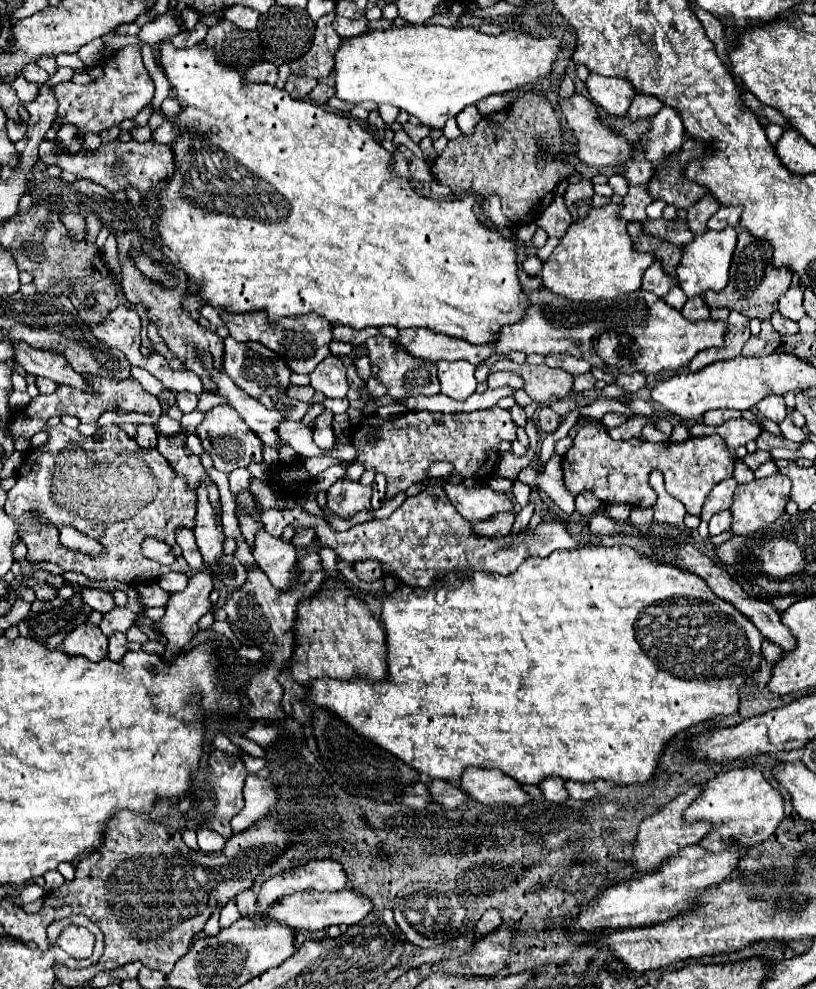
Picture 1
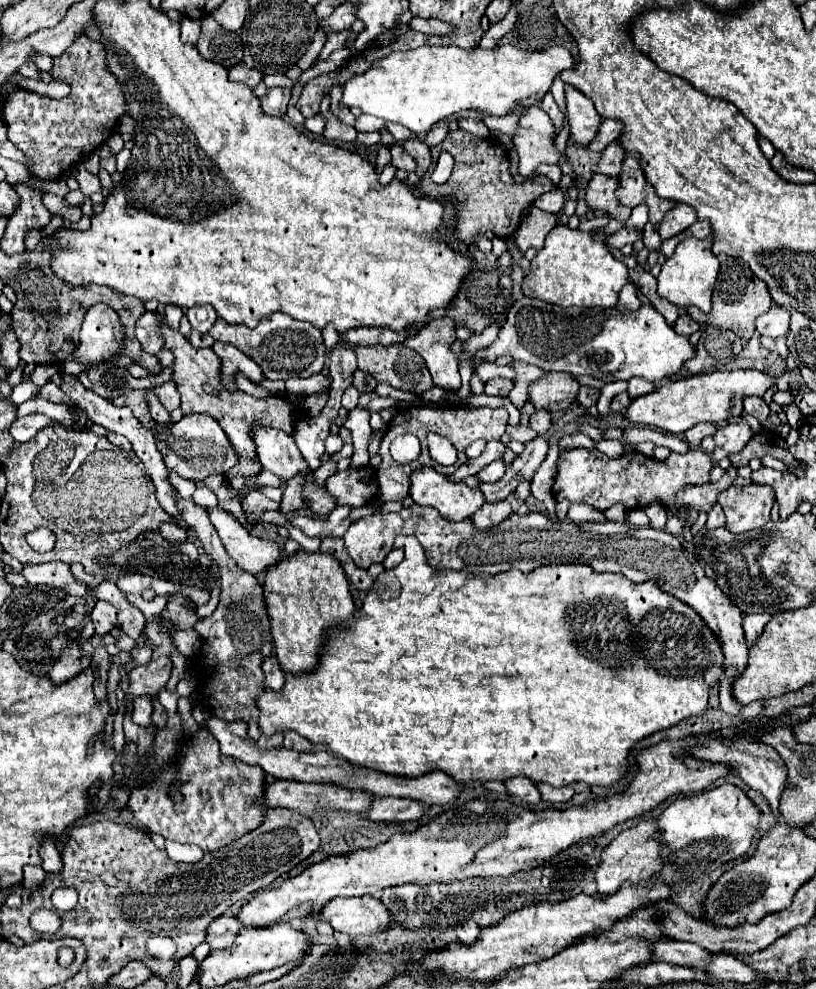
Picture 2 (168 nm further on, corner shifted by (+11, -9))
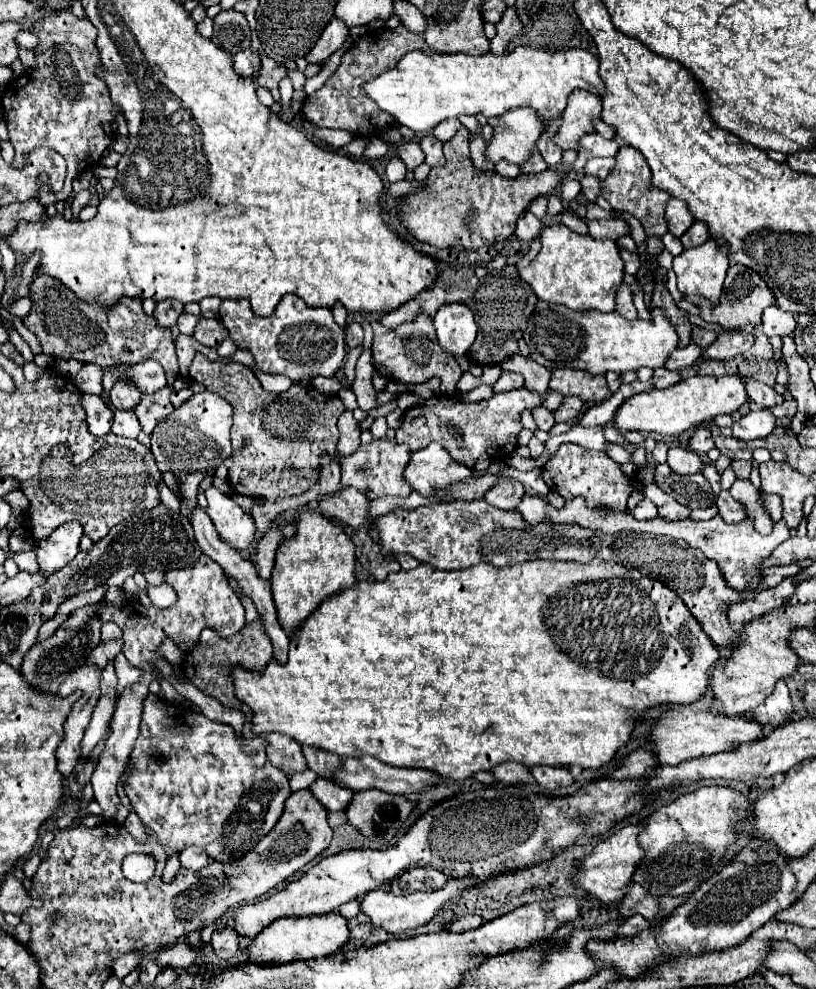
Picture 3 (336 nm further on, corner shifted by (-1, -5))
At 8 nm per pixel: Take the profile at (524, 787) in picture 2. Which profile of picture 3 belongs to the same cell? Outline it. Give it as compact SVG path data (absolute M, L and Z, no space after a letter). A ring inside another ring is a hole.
M502 763L500 767L492 769L492 773L502 783L510 783L510 785L536 785L534 777L530 775L530 769L522 767L520 763Z

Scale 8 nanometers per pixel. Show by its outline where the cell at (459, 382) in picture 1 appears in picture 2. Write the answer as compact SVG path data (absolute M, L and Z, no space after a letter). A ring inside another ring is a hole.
M440 317L430 321L420 335L408 339L404 345L420 353L428 365L434 385L440 389L456 391L460 387L458 357L452 353L452 343L456 341L456 323L450 317Z

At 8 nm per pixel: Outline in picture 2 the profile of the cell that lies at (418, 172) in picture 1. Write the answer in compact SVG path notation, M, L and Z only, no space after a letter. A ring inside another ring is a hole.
M394 144L389 147L391 154L391 164L397 169L403 169L408 173L416 171L416 162L414 159L405 151L404 147L399 144ZM408 159L408 161L404 161ZM412 163L412 165L408 165Z

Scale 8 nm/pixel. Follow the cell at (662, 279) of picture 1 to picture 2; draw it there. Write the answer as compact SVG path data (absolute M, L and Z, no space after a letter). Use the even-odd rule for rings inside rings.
M634 283L624 285L622 291L618 293L618 303L616 303L616 307L622 309L622 311L634 311L634 309L638 309L640 305L642 305L642 303L640 303L640 299L636 297L636 285L634 285Z

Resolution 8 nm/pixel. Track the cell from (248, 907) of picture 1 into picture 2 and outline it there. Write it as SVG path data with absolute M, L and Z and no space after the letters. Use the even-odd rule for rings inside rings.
M220 915L206 929L206 943L210 945L212 951L220 951L220 949L232 947L234 945L234 937L238 935L238 929L240 929L240 923L238 923L236 917Z

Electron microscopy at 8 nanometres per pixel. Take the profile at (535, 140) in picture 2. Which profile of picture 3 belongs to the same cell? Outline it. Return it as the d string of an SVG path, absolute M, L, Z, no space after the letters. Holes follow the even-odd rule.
M520 107L502 115L500 125L494 127L494 137L486 147L486 157L496 163L506 159L516 165L530 161L536 143L544 133L546 123L530 107Z

